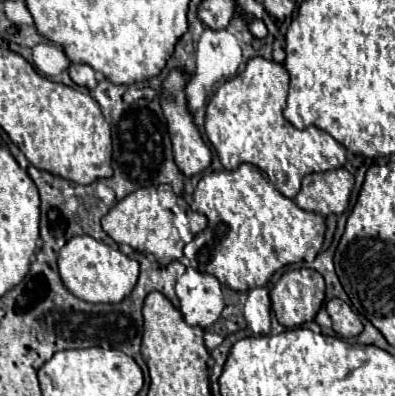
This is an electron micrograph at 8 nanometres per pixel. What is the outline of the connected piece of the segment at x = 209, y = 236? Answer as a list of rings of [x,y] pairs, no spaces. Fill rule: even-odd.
[[[242,163],[234,171],[216,171],[204,175],[194,191],[192,209],[208,217],[208,227],[184,247],[184,255],[190,261],[190,267],[214,275],[220,283],[226,283],[230,289],[236,291],[264,287],[278,269],[290,263],[308,261],[308,257],[314,259],[324,243],[324,231],[326,231],[324,219],[316,213],[300,209],[292,199],[284,197],[268,181],[266,173],[250,163]]]

